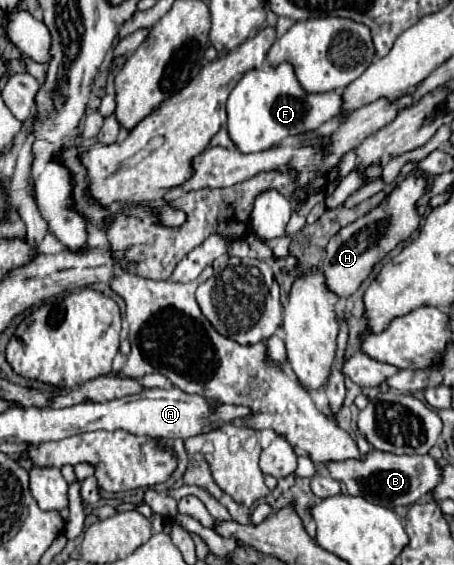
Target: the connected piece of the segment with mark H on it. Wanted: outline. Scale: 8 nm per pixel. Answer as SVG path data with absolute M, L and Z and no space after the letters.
M409 174L401 184L393 188L393 192L387 196L387 200L381 202L377 208L373 208L369 214L361 216L353 224L341 228L327 244L325 258L319 262L319 270L325 276L325 286L337 294L339 298L351 296L359 284L369 276L371 268L387 254L391 252L401 240L407 240L417 228L419 228L419 214L415 210L415 202L425 192L425 180L419 174Z

